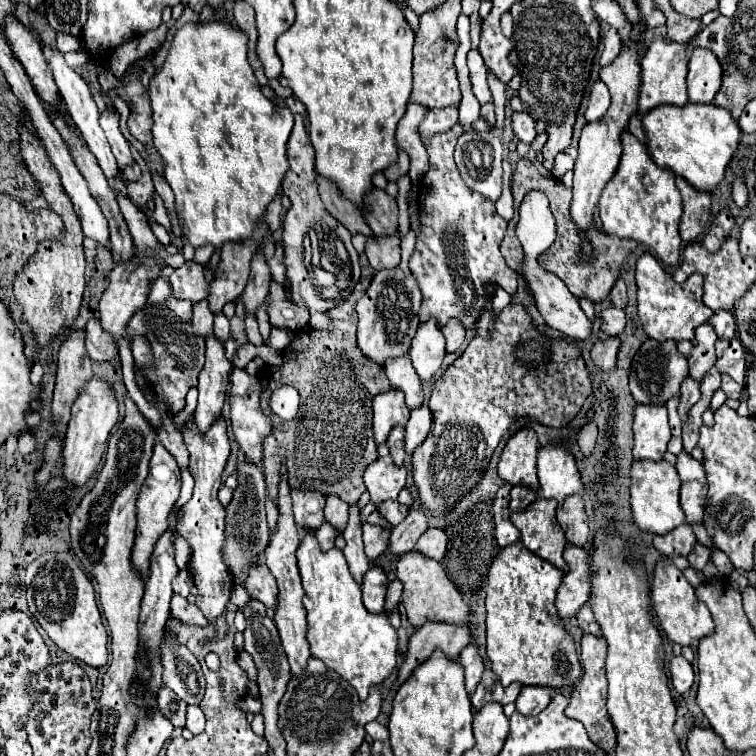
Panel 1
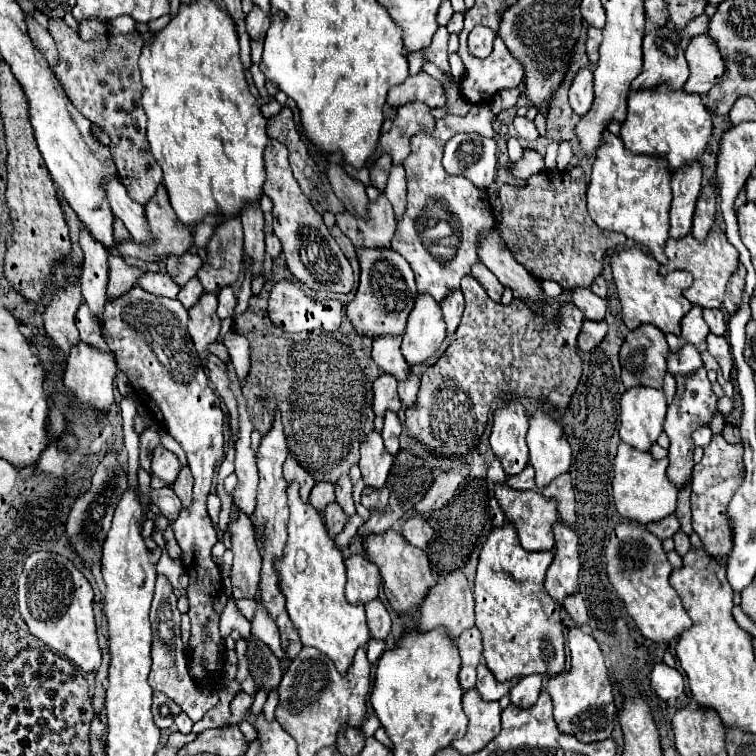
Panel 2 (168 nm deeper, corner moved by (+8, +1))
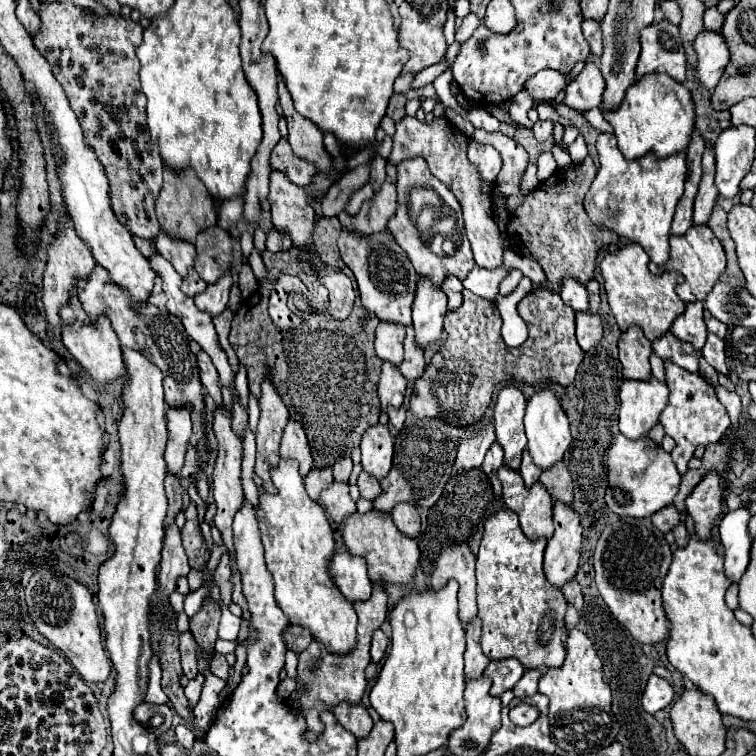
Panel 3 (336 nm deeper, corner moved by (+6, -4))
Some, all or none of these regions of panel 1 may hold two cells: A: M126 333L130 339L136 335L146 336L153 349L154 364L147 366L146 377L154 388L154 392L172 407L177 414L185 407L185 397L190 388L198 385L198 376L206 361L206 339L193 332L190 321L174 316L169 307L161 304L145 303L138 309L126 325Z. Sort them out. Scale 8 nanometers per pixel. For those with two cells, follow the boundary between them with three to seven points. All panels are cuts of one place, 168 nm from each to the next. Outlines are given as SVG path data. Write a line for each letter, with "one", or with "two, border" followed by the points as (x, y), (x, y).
A: one

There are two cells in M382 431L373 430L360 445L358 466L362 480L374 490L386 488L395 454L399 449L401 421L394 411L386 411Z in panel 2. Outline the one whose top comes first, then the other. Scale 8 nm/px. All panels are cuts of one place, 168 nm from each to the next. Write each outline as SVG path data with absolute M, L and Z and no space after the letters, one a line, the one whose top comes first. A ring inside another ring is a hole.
M386 411L384 416L384 426L382 429L382 438L387 452L390 455L398 453L399 449L399 435L401 435L401 421L394 411Z
M379 430L371 431L371 434L365 437L364 442L361 442L359 454L358 466L365 485L374 490L386 488L394 455L387 452L382 432Z

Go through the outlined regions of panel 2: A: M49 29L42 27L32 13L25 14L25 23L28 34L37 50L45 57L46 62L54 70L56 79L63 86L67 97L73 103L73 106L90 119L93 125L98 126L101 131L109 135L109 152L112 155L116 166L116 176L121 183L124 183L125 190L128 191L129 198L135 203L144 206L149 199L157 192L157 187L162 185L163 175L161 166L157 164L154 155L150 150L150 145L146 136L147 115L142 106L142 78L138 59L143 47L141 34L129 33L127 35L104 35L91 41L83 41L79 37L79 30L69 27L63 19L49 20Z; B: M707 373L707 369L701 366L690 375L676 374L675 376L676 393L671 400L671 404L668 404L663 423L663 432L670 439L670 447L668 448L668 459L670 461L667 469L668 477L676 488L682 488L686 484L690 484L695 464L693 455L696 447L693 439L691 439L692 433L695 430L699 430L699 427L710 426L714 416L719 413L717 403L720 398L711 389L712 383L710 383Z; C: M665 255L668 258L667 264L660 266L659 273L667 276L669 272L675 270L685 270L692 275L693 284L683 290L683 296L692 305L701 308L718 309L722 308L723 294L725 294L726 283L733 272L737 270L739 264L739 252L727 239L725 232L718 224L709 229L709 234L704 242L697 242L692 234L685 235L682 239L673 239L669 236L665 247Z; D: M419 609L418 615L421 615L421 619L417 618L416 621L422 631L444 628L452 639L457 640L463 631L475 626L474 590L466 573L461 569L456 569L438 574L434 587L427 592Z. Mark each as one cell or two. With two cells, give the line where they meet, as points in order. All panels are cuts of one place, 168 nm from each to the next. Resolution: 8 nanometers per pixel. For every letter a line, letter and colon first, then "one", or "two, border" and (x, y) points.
A: two, border (48, 29), (57, 52), (56, 64), (52, 67)
B: one
C: one
D: one

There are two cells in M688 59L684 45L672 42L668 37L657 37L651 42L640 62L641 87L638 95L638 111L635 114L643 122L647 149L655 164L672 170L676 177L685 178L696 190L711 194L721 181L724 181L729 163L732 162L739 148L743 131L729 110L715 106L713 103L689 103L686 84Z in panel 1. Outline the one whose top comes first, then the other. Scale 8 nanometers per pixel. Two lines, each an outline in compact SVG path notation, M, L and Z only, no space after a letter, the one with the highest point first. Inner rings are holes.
M657 37L651 42L640 62L641 87L638 95L638 111L635 114L642 117L659 106L681 107L689 103L686 84L688 59L684 45L672 42L668 37Z
M688 103L681 107L663 105L653 108L640 119L643 122L643 129L647 136L647 149L649 149L649 154L653 157L657 166L672 170L676 177L681 176L685 178L696 190L710 194L717 189L721 181L724 181L729 163L735 157L743 134L738 121L733 119L733 115L729 110L715 106L713 103Z

